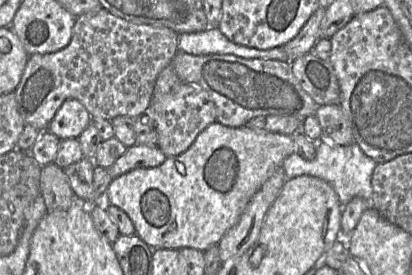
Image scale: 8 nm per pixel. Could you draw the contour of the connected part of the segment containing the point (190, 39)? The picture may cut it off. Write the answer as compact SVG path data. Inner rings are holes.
M217 27L178 35L178 51L192 55L235 55L245 59L266 59L289 62L283 47L267 50L246 47L230 41Z

